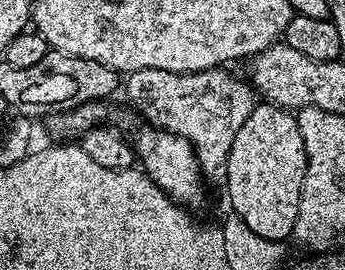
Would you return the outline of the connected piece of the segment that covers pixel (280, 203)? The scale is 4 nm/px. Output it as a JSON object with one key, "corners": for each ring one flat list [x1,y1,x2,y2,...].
{"corners":[[266,101,260,102,253,113,249,113,245,125,237,129,237,137,233,137,233,149,229,149,225,188,227,187,227,195,231,198,230,210,238,214,258,236,286,240,295,230,306,168,307,154,301,141,298,118,288,108,276,107,274,103]]}

